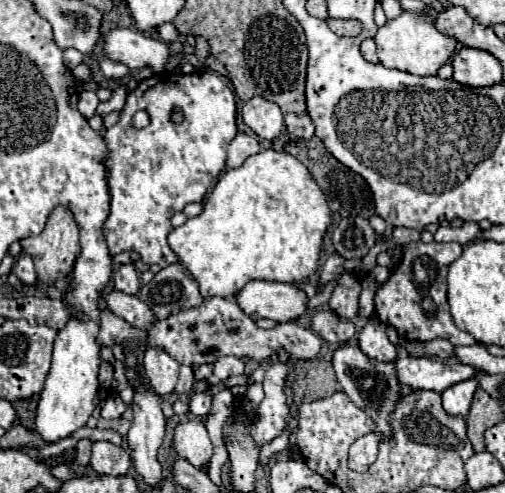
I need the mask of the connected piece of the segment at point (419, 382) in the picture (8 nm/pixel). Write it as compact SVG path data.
M429 357L395 359L397 381L411 389L445 391L447 387L475 377L475 367L463 363L441 363Z

